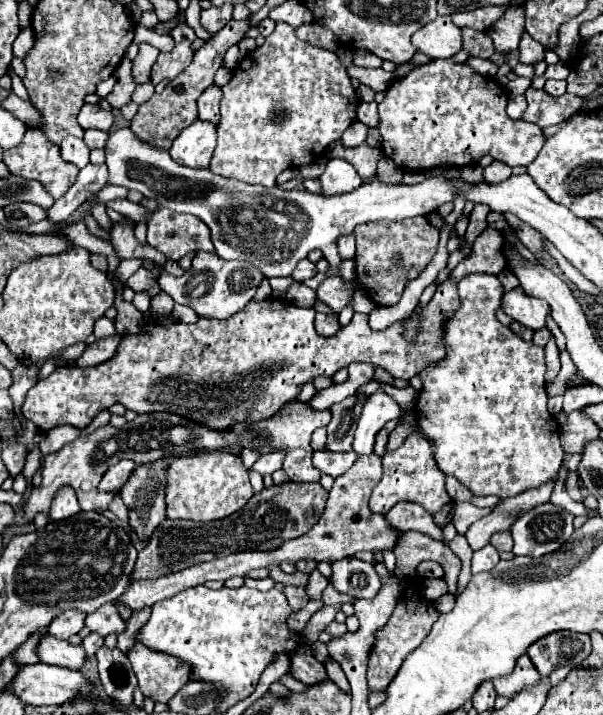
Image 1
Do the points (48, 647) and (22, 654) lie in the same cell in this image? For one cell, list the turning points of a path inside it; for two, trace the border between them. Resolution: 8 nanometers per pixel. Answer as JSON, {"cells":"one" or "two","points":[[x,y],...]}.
{"cells":"two","points":[[39,661],[38,655],[37,653],[35,653],[35,649],[38,645],[38,642],[40,641],[40,638],[43,635],[46,635],[47,633]]}

